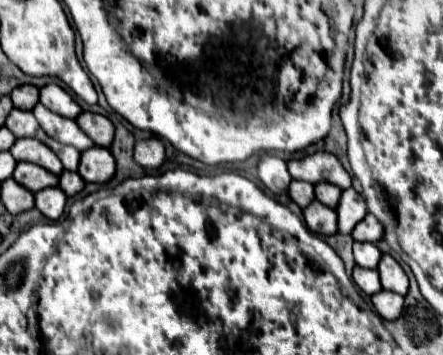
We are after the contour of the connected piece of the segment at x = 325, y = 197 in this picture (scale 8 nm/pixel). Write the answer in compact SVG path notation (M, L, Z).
M318 183L318 185L314 185L314 193L316 193L316 199L320 203L324 203L330 209L336 209L338 199L342 195L342 189L336 185L330 185L330 183Z

